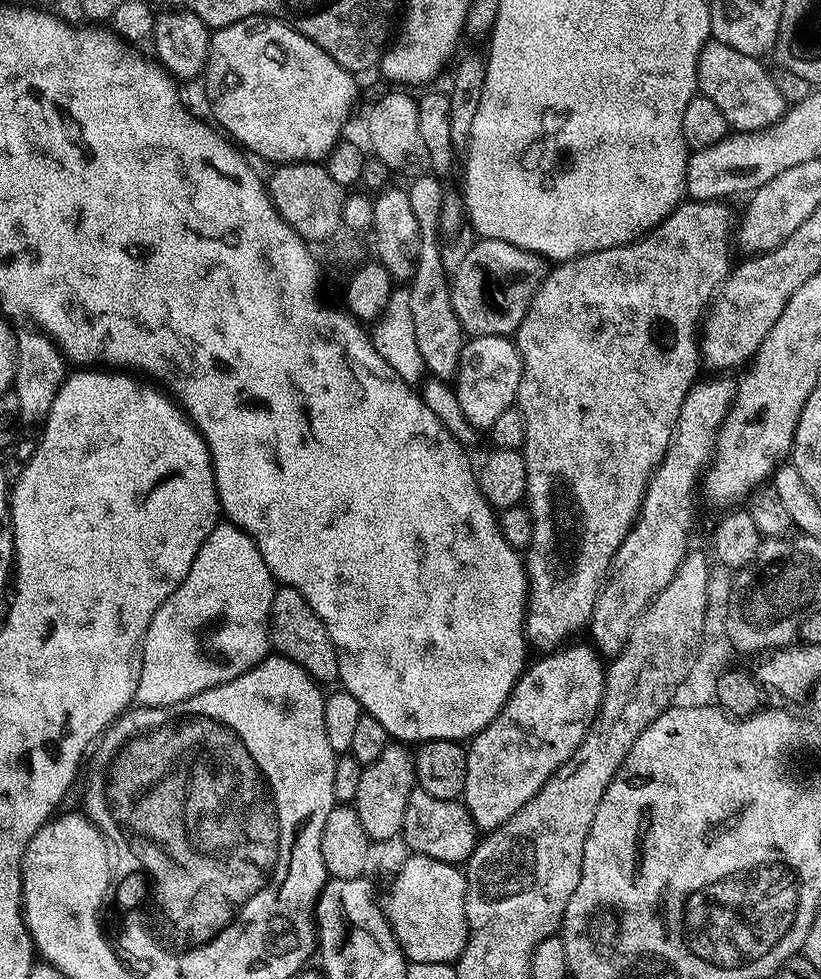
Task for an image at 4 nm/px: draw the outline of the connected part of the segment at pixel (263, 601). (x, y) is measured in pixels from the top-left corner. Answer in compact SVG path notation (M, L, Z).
M217 523L206 542L202 542L194 566L190 566L190 574L186 574L178 590L158 606L146 630L135 703L146 708L177 704L186 698L194 698L194 694L202 694L202 690L230 682L258 666L270 652L268 619L270 602L274 602L277 587L277 581L253 540L233 524Z

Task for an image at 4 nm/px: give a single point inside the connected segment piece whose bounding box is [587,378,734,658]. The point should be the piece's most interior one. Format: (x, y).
(651, 553)

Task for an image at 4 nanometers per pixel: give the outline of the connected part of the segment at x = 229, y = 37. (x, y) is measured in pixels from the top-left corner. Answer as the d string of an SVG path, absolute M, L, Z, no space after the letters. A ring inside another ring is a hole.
M251 16L242 22L234 22L225 28L215 29L211 33L211 37L212 41L210 42L210 50L208 51L208 65L202 73L204 88L208 91L208 104L212 107L213 117L211 116L211 119L237 145L246 149L253 157L261 156L264 160L273 160L271 162L273 165L320 162L327 158L332 153L332 149L340 143L342 137L345 135L344 127L348 124L348 115L351 114L352 107L356 104L357 77L342 66L338 66L338 62L334 62L334 58L330 58L330 54L326 54L326 50L322 50L317 44L310 42L310 38L306 38L300 32L295 32L290 25L285 24L282 20L275 20L272 16Z

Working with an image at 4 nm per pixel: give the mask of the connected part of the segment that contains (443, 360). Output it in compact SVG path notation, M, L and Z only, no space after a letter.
M419 234L419 256L415 274L408 282L409 292L406 299L410 302L413 315L414 338L417 339L418 352L422 356L425 369L435 378L449 381L456 373L457 362L464 345L464 331L452 309L451 285L442 262L439 248L440 236Z

